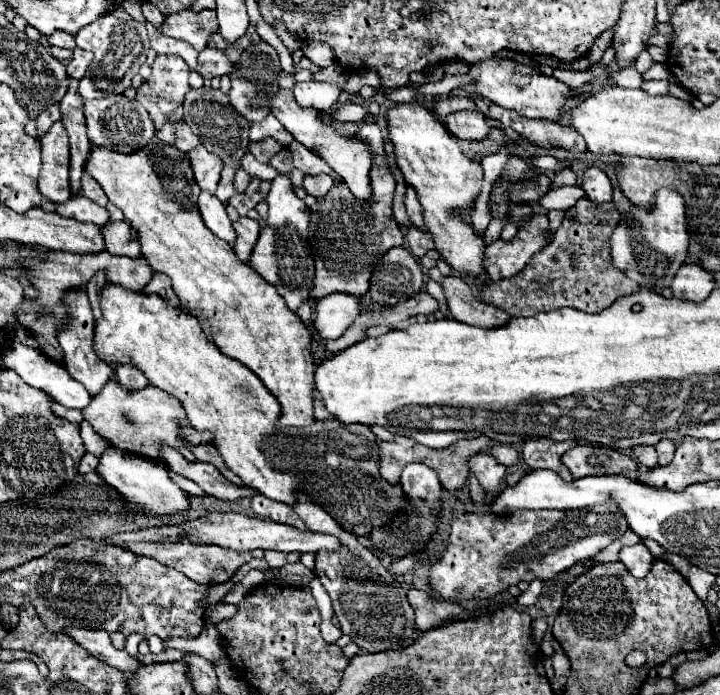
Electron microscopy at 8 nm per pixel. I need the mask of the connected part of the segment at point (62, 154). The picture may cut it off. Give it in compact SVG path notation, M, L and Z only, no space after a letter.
M62 122L52 124L52 128L40 138L40 144L42 144L42 170L38 178L40 194L54 204L66 202L72 198L72 188L68 134Z

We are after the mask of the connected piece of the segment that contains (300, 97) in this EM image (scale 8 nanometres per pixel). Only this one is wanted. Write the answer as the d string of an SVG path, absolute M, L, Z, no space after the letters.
M298 82L294 86L294 96L300 106L314 106L320 110L328 110L338 102L340 90L326 82Z

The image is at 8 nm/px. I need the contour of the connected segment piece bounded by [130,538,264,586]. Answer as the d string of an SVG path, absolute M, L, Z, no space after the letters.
M180 538L180 542L176 542L176 540L166 540L166 542L134 542L130 546L130 550L136 552L136 554L142 554L142 556L150 556L150 558L158 560L164 566L176 568L182 574L186 574L190 580L194 580L196 584L204 584L204 586L222 584L222 582L230 580L244 562L248 562L250 558L264 556L264 550L236 552L236 550L230 550L230 548L220 548L216 544L192 544L192 542L188 542L188 538Z

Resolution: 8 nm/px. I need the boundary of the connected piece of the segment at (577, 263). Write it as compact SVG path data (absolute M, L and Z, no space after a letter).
M580 198L570 210L566 210L566 218L556 230L554 240L548 244L548 248L536 254L532 258L532 264L518 276L488 284L482 290L482 300L494 304L496 308L502 308L510 316L534 316L538 312L548 312L564 306L580 306L582 312L596 314L608 308L614 300L634 294L640 286L630 280L622 270L616 270L610 256L610 236L620 218L622 216L616 210L614 202L598 206L592 204L592 200L588 198Z

